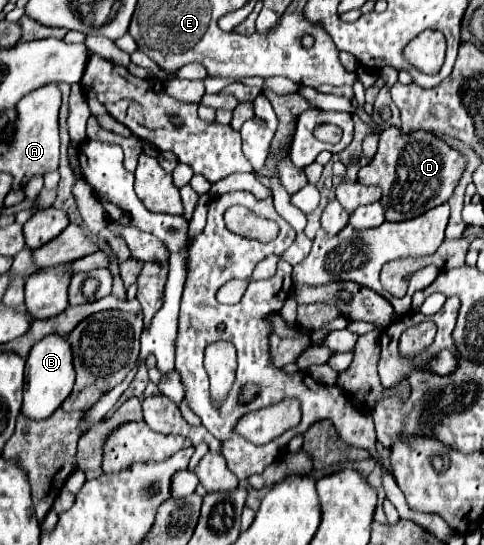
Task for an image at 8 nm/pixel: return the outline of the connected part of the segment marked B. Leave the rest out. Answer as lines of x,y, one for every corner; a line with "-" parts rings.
46,335
42,341
38,341
32,347
26,359
26,385
24,385
22,413
38,421
50,417
70,395
72,385
74,385
74,365
72,365
72,347
68,339
60,335

